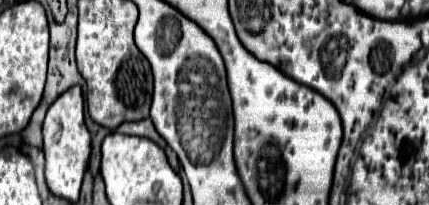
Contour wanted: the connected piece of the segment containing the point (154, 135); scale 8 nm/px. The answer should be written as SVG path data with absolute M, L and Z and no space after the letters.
M143 119L143 121L131 121L131 123L121 123L121 125L119 125L115 131L125 133L125 135L139 135L139 137L147 137L147 139L155 141L159 147L161 147L161 143L165 143L165 141L161 139L161 135L155 131L155 127L153 127L151 119Z

